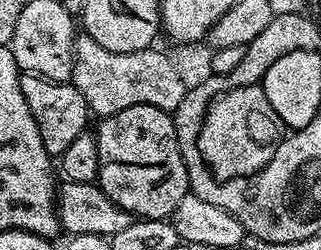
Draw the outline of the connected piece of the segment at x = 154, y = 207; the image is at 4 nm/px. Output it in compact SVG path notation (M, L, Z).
M139 105L126 107L126 111L103 118L99 124L94 136L98 143L101 191L133 218L146 221L171 218L174 207L178 207L190 191L173 114L153 105Z

